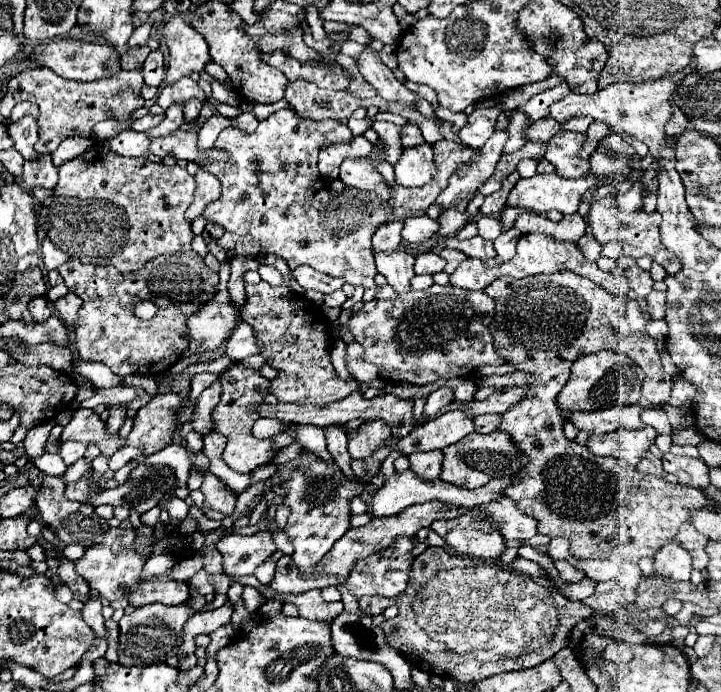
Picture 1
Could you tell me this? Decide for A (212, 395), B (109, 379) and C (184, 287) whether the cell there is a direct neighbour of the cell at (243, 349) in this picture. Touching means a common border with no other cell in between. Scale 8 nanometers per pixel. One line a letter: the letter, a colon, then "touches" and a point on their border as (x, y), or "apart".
A: apart
B: apart
C: apart

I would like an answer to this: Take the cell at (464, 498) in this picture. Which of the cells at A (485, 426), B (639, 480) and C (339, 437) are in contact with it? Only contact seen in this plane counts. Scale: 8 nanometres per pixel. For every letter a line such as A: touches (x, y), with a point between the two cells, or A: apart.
A: apart
B: touches (508, 487)
C: apart

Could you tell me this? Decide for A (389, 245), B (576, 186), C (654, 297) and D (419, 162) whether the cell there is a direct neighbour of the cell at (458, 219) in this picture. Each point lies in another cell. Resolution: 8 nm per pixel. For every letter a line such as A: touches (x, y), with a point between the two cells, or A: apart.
A: apart
B: apart
C: apart
D: apart

